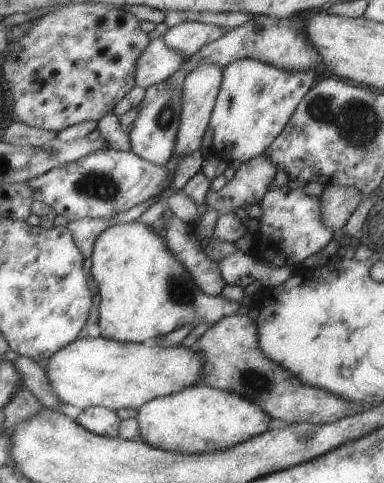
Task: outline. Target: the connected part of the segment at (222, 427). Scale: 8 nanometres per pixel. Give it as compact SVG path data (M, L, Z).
M202 381L176 394L154 398L137 410L135 419L145 443L157 449L186 454L216 452L248 442L268 432L272 419L248 398L212 388Z

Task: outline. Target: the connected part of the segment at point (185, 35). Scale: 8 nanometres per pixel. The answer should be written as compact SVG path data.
M191 21L170 27L162 37L168 48L180 52L182 58L189 59L204 44L214 42L226 31L227 29L213 23Z

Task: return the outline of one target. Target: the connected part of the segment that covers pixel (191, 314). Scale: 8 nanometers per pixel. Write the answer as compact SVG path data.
M132 221L129 223L109 226L98 236L92 253L92 276L98 282L101 294L99 312L99 327L104 338L118 342L152 343L161 336L175 332L192 322L217 323L220 318L234 315L246 302L228 300L220 294L208 296L204 294L184 264L170 252L166 241L160 238L150 225Z

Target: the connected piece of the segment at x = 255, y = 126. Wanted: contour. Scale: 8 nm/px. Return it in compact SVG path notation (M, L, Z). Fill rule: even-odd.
M235 59L232 64L225 66L220 92L209 120L210 130L214 132L215 156L228 165L234 160L243 163L264 154L276 136L284 130L302 98L312 88L314 78L316 78L316 66L304 72L288 72L256 59Z

